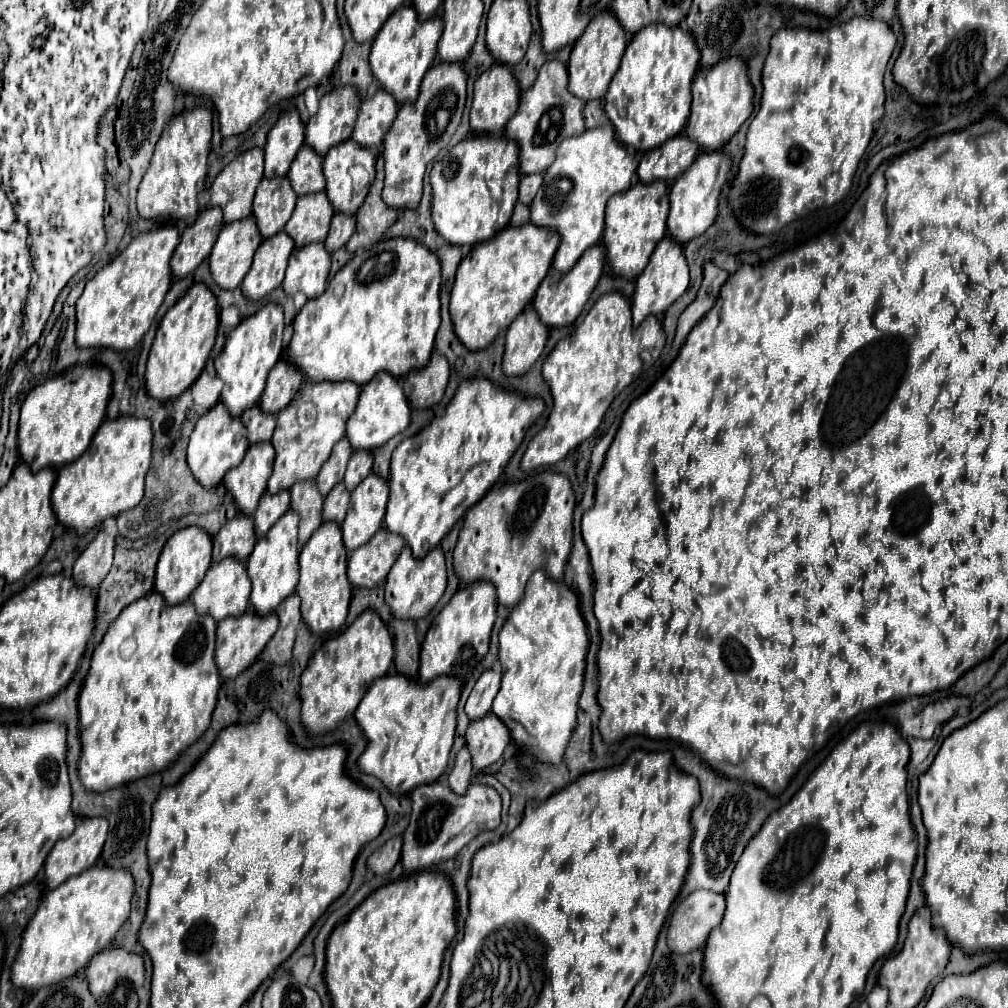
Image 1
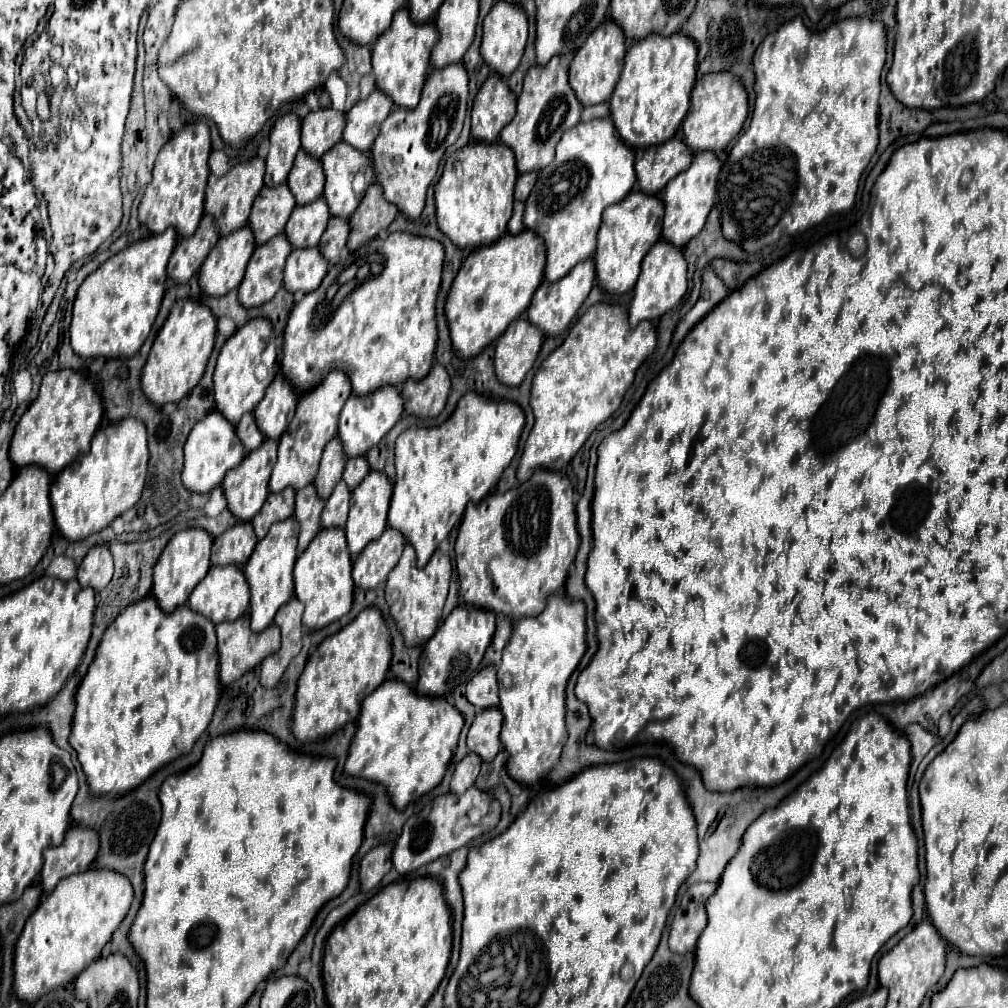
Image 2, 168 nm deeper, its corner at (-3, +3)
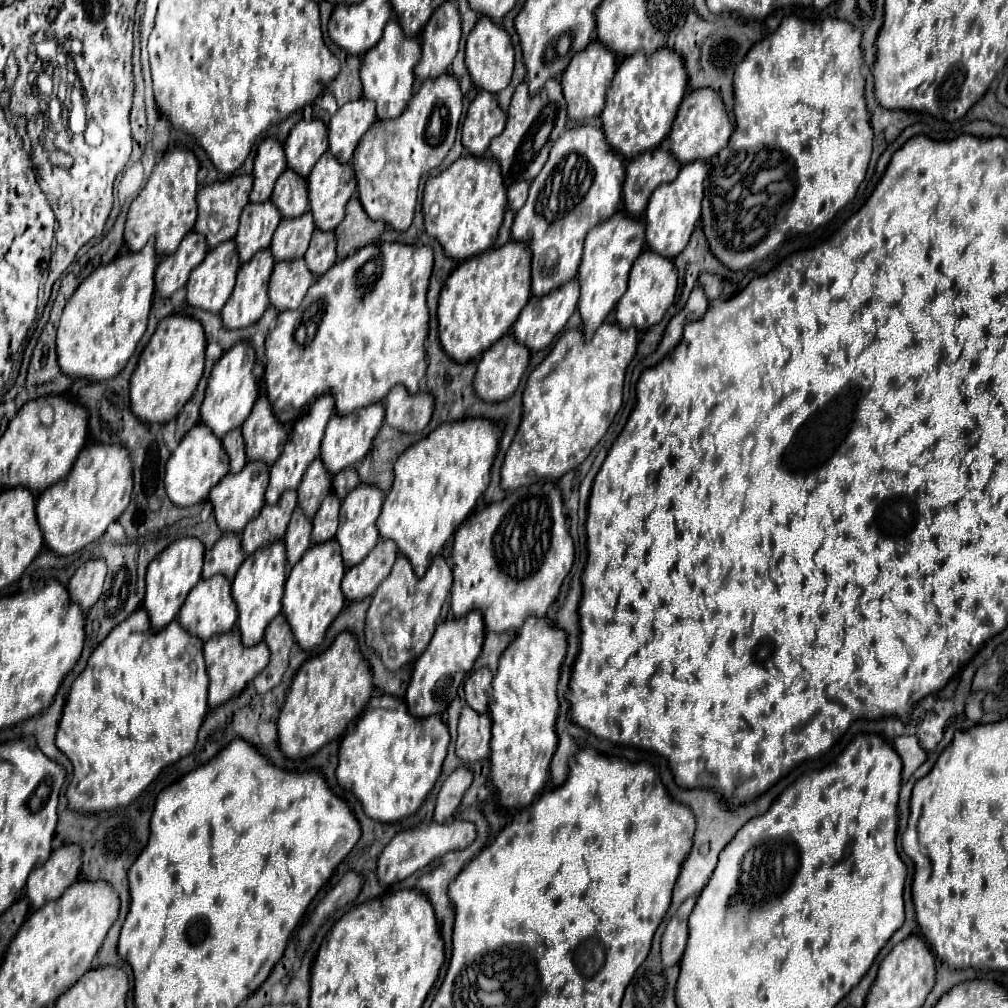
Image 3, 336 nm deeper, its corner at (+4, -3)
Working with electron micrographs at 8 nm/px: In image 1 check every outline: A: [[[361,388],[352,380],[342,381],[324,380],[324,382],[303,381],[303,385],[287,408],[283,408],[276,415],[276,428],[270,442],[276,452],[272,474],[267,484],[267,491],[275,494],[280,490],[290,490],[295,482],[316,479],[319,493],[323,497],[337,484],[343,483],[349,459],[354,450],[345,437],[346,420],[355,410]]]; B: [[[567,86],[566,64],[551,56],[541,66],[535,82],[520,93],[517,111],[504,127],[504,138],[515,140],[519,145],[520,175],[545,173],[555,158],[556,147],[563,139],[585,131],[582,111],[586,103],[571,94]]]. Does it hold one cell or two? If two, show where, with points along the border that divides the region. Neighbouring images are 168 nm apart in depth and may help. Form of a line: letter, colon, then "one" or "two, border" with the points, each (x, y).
A: two, border (344, 437), (332, 447), (316, 474), (316, 478)
B: one

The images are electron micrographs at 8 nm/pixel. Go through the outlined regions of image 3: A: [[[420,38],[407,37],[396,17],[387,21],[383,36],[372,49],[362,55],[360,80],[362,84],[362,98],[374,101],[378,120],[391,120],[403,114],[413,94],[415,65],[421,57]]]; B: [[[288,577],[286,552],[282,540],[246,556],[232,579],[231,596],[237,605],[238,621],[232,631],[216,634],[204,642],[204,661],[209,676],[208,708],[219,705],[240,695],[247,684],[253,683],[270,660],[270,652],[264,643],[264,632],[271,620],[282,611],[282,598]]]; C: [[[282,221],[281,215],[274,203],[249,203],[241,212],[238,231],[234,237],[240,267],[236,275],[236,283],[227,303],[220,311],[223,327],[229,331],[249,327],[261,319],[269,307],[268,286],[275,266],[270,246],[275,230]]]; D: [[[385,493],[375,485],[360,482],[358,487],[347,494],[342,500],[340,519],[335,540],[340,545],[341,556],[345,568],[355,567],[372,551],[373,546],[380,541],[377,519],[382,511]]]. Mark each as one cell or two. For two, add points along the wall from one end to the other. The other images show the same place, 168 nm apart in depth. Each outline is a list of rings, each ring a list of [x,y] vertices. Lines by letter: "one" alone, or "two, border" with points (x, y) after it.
A: one
B: two, border (235, 626), (243, 645), (254, 645), (261, 641)
C: two, border (269, 248), (260, 249), (248, 260), (240, 264)
D: one

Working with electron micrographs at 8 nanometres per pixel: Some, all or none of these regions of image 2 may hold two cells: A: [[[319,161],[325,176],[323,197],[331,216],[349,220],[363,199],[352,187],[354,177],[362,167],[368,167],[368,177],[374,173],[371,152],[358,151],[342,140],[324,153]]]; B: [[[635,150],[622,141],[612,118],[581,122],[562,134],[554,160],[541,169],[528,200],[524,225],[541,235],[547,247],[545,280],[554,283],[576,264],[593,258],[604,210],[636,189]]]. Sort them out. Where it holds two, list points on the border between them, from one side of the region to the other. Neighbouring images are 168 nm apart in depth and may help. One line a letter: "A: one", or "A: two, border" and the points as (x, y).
A: one
B: one

